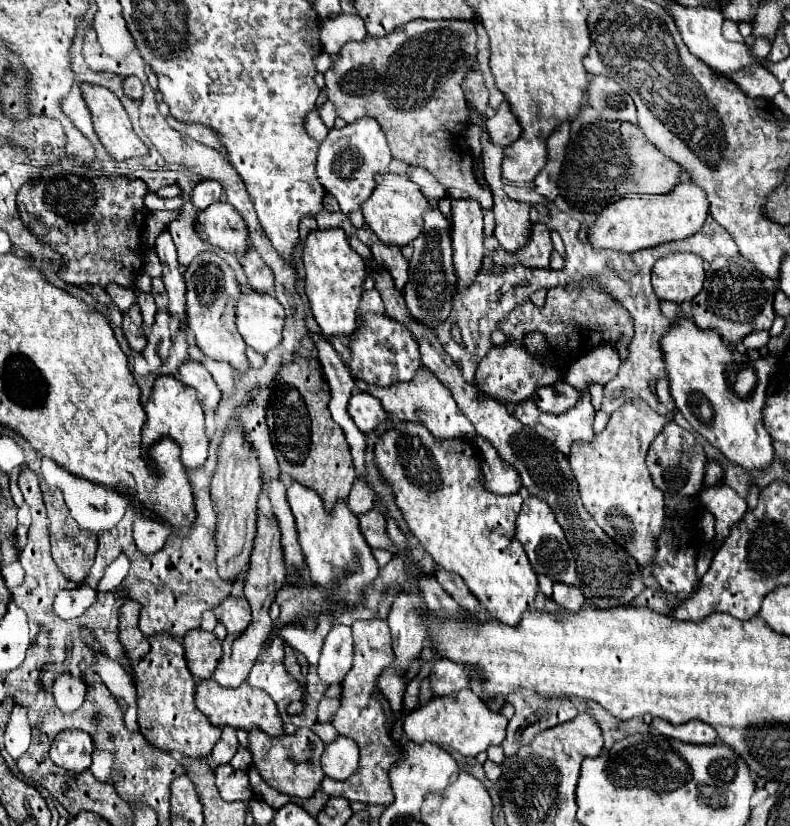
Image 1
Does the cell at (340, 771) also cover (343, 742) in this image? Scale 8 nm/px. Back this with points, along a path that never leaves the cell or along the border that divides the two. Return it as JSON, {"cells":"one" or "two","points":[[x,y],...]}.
{"cells":"one","points":[[335,761]]}

